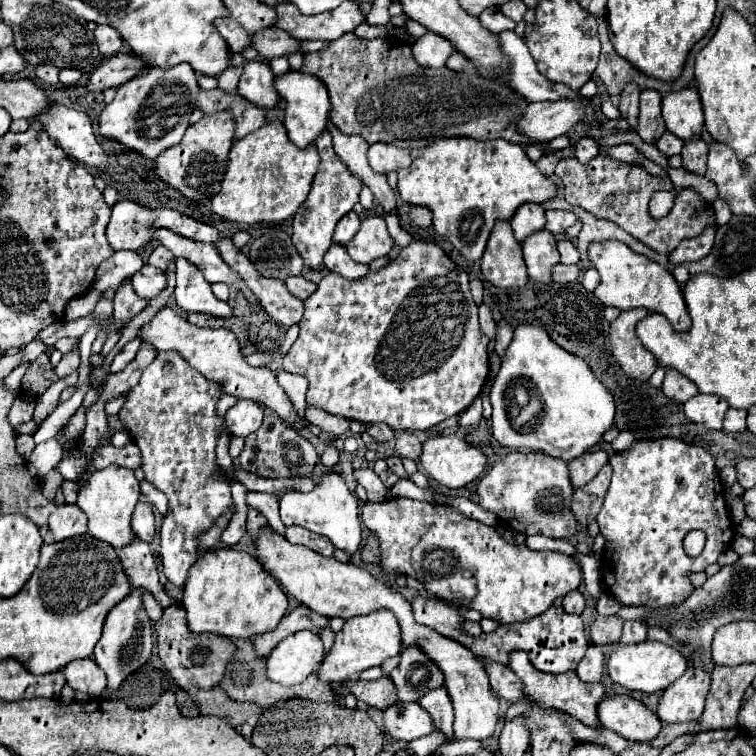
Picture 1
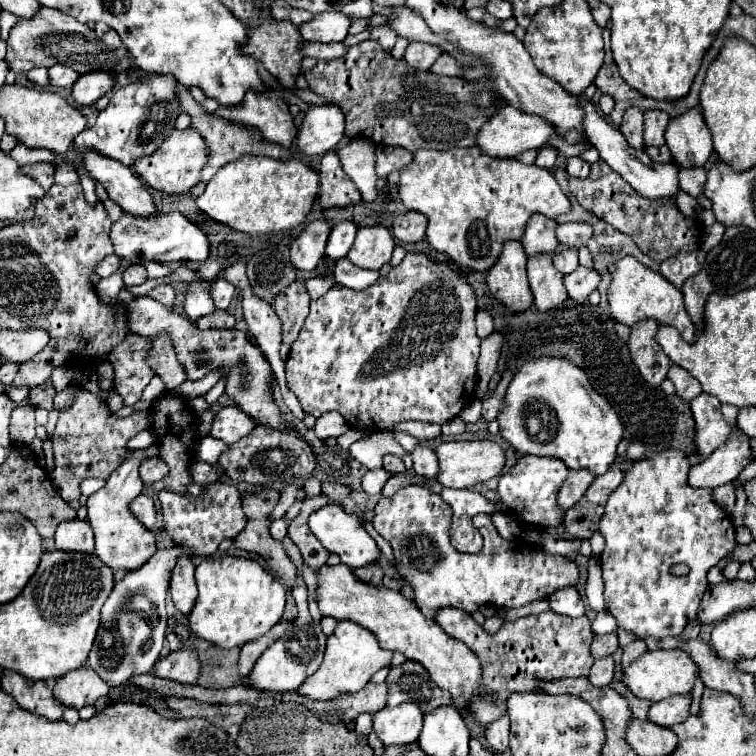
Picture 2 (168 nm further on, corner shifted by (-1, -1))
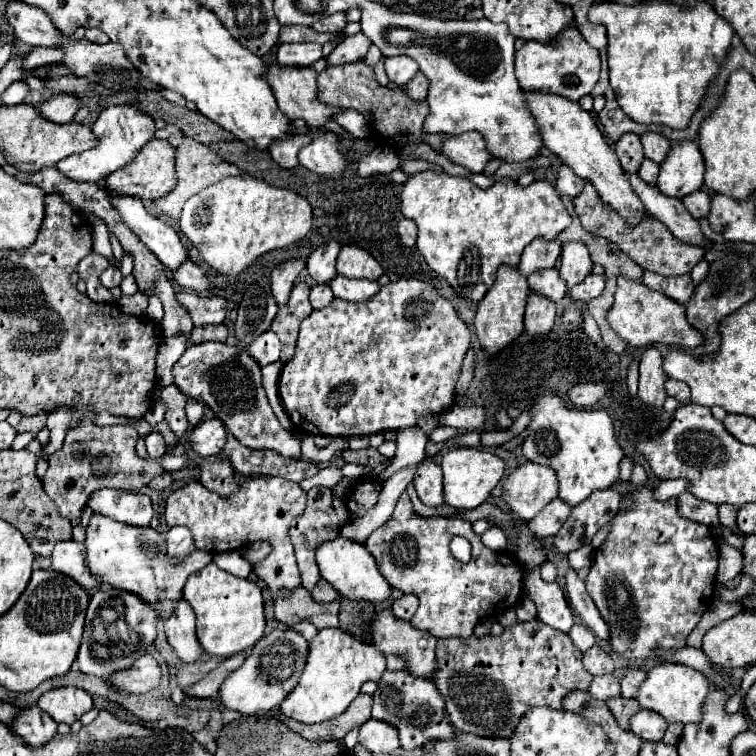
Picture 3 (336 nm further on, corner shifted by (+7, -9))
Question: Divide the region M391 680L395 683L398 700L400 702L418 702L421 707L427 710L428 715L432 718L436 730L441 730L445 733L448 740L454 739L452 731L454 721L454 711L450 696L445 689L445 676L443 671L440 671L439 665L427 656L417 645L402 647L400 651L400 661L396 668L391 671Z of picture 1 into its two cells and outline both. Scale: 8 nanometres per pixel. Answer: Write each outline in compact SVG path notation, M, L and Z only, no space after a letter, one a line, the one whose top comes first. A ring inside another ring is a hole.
M417 645L402 647L400 661L391 671L400 702L418 702L427 692L444 686L445 676L439 665Z
M440 686L427 692L427 695L418 698L418 704L427 710L428 715L432 718L436 730L445 733L448 740L454 739L452 731L454 721L454 711L450 696L445 686Z

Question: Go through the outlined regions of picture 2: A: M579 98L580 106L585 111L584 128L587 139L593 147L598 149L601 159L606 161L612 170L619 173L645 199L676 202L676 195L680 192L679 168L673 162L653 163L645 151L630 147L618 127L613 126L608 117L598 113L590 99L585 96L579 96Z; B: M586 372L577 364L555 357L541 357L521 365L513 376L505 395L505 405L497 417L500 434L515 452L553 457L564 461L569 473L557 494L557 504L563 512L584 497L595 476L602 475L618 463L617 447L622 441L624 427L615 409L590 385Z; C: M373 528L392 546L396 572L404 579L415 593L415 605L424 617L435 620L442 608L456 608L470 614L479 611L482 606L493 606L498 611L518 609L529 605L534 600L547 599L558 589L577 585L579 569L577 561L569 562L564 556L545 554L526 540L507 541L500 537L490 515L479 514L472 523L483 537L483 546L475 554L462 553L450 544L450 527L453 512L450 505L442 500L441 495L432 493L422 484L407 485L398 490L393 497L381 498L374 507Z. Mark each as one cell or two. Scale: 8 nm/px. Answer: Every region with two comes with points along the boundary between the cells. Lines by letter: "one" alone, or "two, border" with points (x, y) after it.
A: one
B: two, border (569, 470), (584, 468), (595, 475)
C: one

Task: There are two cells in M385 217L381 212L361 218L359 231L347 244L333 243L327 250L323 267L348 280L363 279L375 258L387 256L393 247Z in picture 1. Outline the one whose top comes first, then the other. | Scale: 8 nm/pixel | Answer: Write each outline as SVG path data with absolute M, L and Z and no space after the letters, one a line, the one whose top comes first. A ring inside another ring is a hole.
M379 212L365 214L361 218L359 231L344 246L354 262L368 265L375 258L387 256L393 245L385 217Z
M333 243L331 248L327 250L323 267L330 272L337 272L348 280L363 279L370 272L369 265L354 262L351 256L348 255L344 244L337 243Z

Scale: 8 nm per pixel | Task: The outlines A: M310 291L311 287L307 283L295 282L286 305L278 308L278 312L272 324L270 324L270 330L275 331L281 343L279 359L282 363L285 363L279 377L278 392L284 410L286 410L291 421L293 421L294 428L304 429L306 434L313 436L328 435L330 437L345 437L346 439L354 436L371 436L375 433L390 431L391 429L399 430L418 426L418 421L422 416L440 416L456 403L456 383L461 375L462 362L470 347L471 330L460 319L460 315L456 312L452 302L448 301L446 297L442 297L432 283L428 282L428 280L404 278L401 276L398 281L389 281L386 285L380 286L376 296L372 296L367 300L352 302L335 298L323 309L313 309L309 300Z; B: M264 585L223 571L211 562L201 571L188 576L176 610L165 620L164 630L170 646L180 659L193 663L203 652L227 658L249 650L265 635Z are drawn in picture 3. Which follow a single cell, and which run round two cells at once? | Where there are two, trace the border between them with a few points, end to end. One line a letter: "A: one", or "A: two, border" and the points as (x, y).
A: two, border (313, 309), (300, 322), (296, 333), (294, 351), (287, 363)
B: two, border (182, 598), (193, 610), (195, 637), (203, 651)

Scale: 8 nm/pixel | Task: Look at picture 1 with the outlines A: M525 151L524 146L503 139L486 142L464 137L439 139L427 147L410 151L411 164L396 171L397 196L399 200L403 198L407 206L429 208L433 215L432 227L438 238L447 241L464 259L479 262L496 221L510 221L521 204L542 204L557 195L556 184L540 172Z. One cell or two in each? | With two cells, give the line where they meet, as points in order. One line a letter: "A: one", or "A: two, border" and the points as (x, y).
A: one

